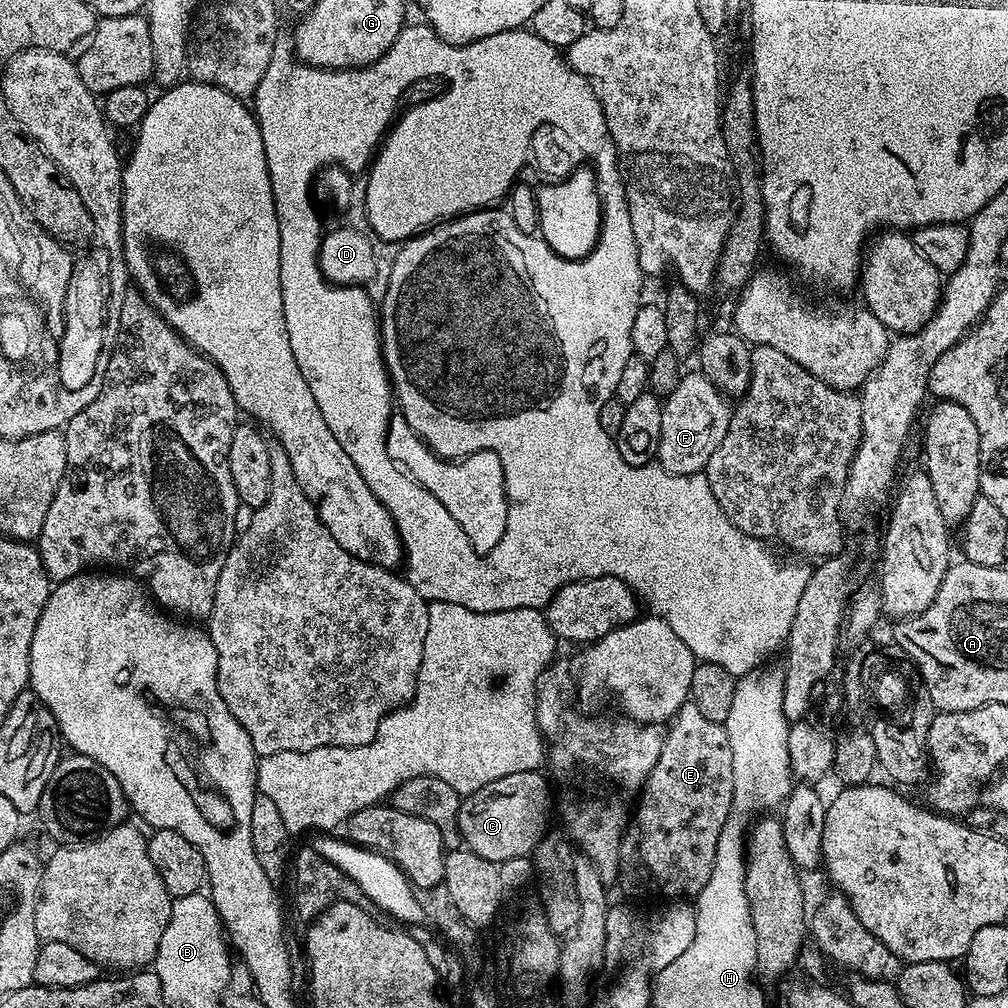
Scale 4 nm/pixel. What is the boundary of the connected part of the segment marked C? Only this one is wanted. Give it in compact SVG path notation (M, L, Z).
M543 771L523 772L522 774L506 774L506 778L498 778L498 782L490 782L482 786L474 794L463 797L458 810L458 830L463 847L469 852L478 854L490 862L501 865L510 858L531 857L538 842L549 831L548 811L554 808L554 788Z

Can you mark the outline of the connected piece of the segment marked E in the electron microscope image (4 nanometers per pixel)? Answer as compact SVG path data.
M689 702L677 710L670 727L664 738L662 754L658 754L658 762L654 770L650 770L644 791L634 805L634 815L622 838L618 877L618 884L624 887L626 895L657 896L660 902L695 898L706 882L710 882L718 836L722 834L722 826L726 826L734 798L734 754L730 754L730 738L724 726L710 722L710 718L705 718L696 704Z

